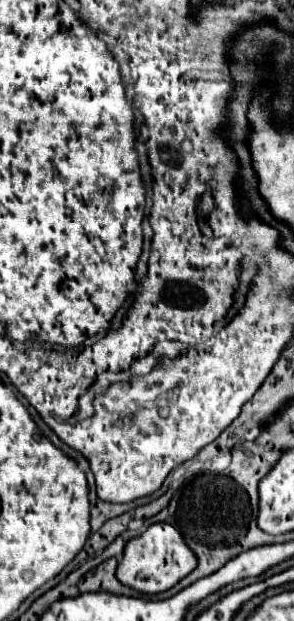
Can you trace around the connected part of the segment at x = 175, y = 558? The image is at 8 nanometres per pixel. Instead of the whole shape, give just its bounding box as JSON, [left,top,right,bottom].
[116,522,196,594]

